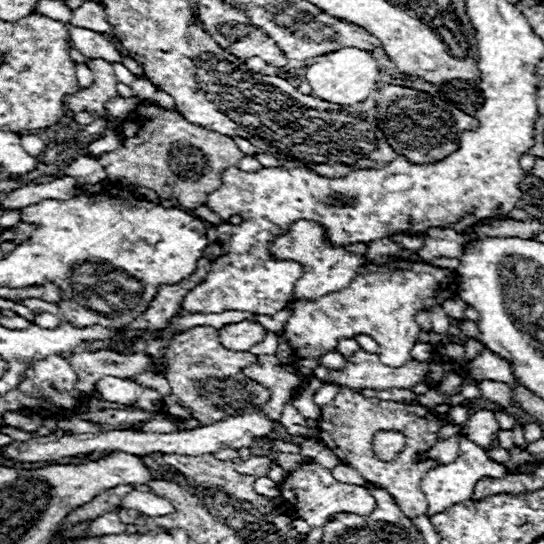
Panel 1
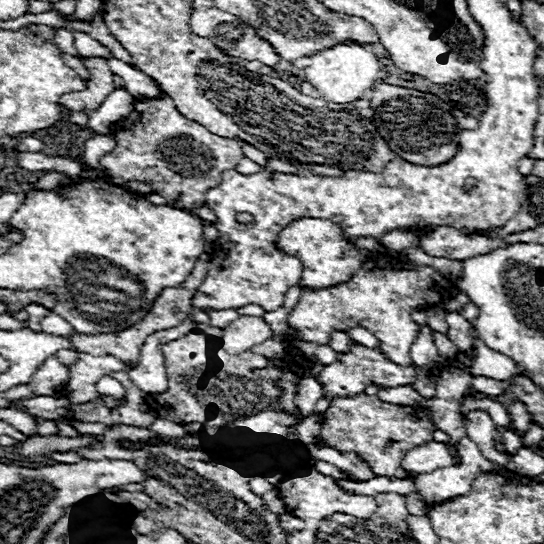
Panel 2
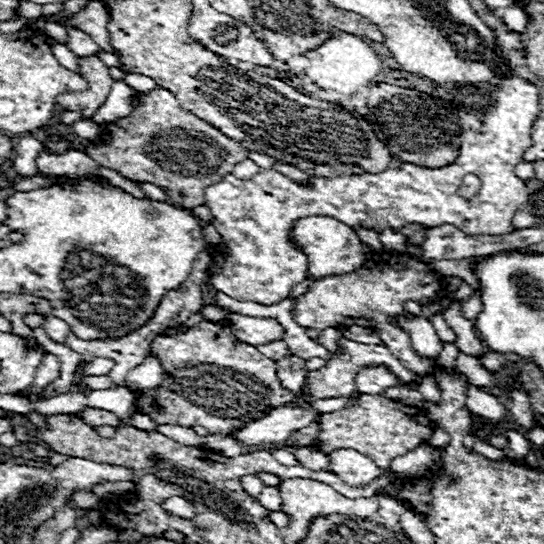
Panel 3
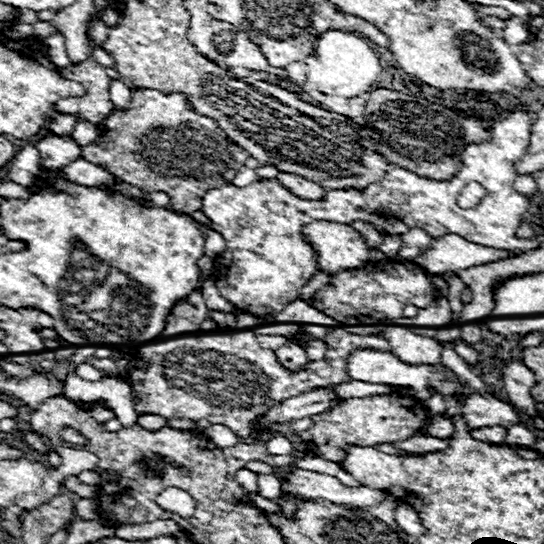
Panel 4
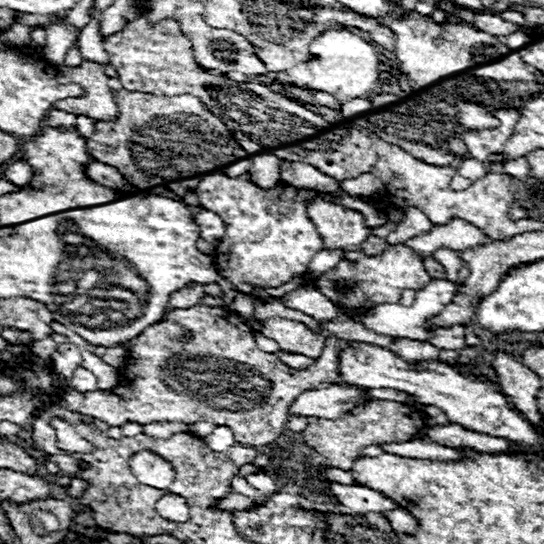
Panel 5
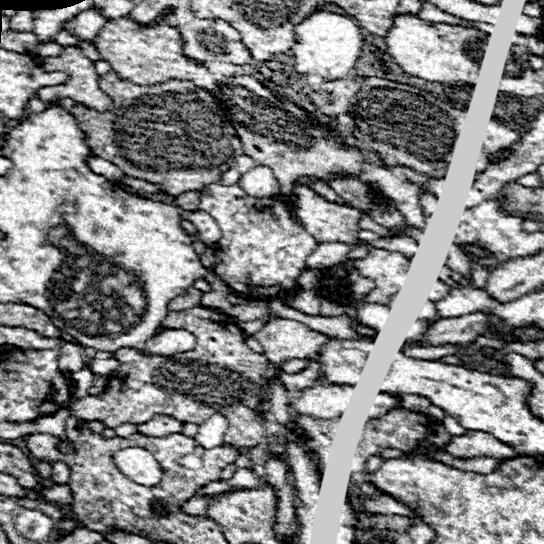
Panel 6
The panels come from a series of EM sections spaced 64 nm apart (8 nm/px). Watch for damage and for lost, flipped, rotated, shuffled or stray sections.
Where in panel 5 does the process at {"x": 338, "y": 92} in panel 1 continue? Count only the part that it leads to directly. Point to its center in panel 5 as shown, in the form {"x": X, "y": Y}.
{"x": 344, "y": 64}

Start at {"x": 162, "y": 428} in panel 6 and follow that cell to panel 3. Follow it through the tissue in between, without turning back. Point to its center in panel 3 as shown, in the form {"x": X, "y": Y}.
{"x": 144, "y": 423}

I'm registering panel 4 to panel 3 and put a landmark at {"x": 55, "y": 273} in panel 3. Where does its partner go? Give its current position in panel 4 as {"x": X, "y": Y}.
{"x": 56, "y": 282}

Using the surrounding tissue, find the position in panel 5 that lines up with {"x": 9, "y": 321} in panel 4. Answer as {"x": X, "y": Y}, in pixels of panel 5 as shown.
{"x": 6, "y": 307}

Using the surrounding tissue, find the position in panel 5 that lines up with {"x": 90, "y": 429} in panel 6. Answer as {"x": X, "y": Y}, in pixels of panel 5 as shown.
{"x": 95, "y": 426}

